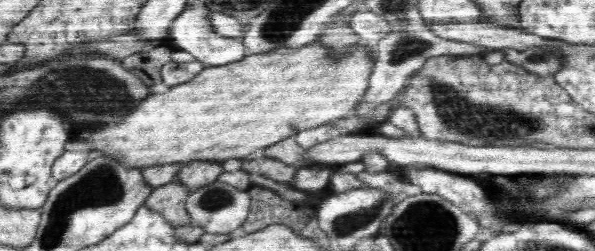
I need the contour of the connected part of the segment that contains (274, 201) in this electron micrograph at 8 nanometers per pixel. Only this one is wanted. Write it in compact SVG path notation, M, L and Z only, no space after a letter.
M253 185L248 191L251 197L251 209L243 224L245 234L256 232L270 224L283 224L299 233L316 217L316 207L284 200L272 190Z

